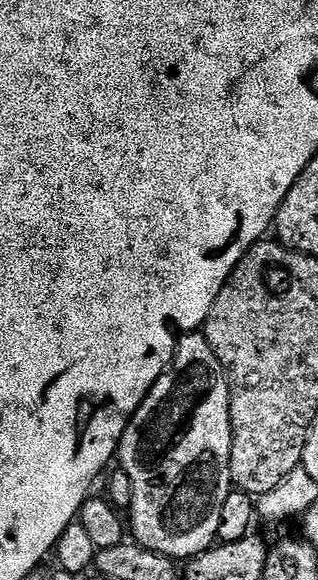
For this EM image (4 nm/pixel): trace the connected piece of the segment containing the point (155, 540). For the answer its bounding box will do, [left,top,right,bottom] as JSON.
[117,332,234,560]

